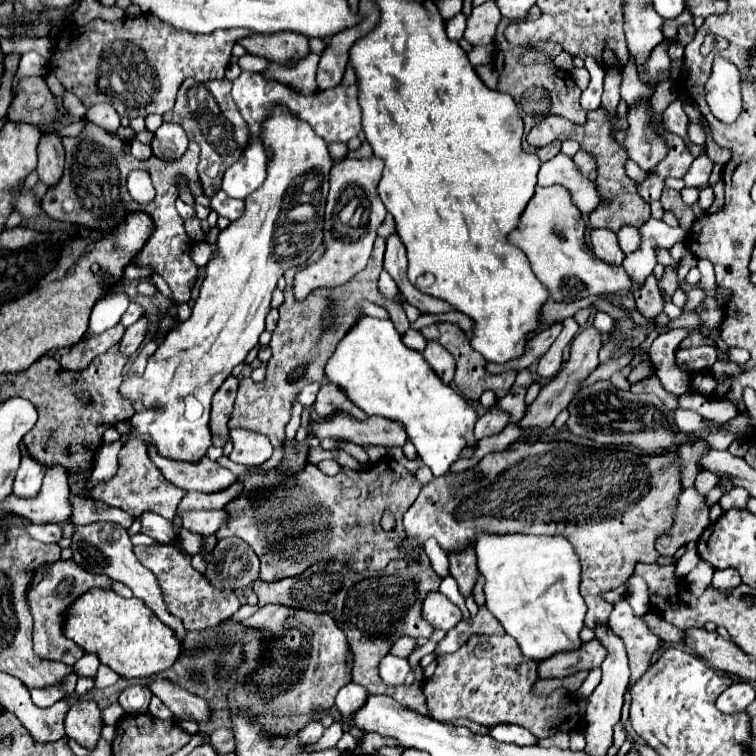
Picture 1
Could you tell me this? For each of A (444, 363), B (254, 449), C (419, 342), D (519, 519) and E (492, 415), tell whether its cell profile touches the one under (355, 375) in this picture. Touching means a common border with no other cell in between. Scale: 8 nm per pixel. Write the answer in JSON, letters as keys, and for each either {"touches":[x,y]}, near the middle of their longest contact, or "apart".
{"A":{"touches":[434,370]},"B":"apart","C":{"touches":[408,346]},"D":{"touches":[443,476]},"E":{"touches":[474,427]}}

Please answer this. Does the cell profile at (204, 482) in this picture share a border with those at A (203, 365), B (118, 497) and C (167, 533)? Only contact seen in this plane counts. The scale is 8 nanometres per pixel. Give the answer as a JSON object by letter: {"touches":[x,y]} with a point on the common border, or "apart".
{"A":{"touches":[171,458]},"B":{"touches":[161,472]},"C":"apart"}

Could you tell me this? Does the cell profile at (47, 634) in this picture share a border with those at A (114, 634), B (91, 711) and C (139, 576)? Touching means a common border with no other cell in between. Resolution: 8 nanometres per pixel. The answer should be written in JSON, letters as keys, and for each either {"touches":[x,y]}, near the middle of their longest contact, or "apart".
{"A":{"touches":[68,607]},"B":"apart","C":{"touches":[90,571]}}

